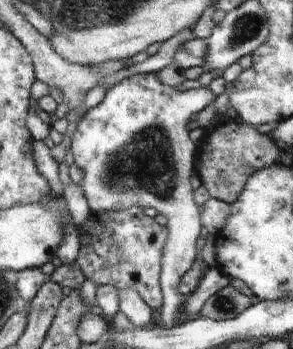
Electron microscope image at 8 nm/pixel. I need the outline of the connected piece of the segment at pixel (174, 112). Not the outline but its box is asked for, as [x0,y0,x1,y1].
[70,72,216,328]

